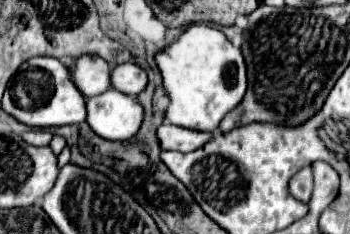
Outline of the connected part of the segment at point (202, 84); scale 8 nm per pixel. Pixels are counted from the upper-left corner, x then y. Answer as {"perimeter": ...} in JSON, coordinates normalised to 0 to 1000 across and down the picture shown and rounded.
{"perimeter":[[[537,111],[497,188],[446,231],[446,265],[469,333],[469,376],[486,410],[474,504],[503,538],[611,564],[634,504],[669,470],[703,402],[709,325],[691,214],[606,111]]]}

